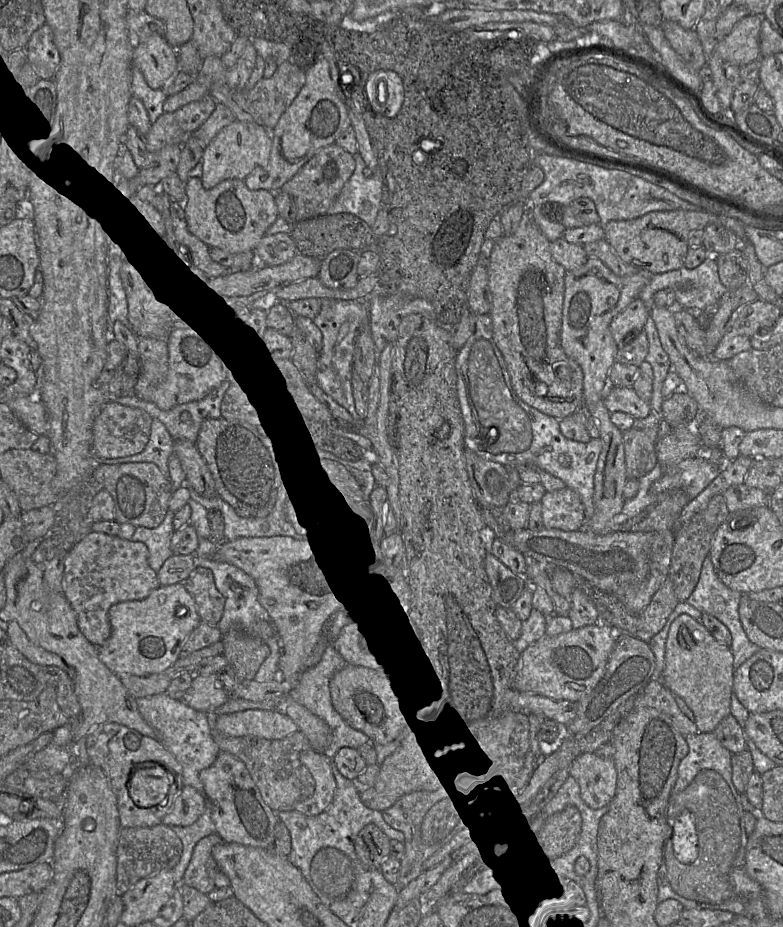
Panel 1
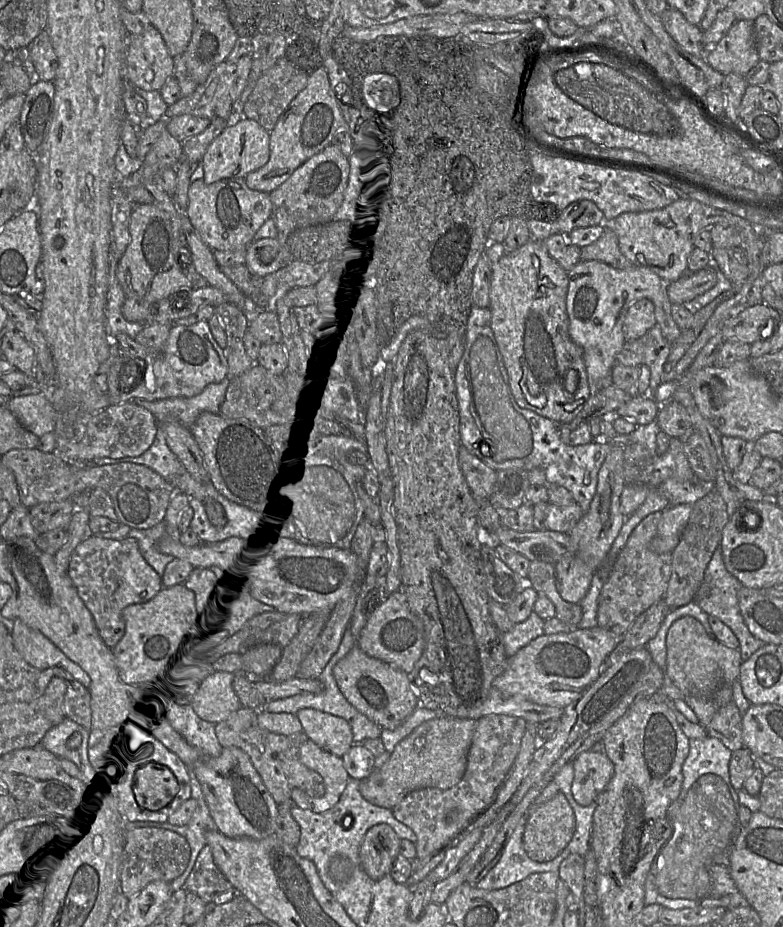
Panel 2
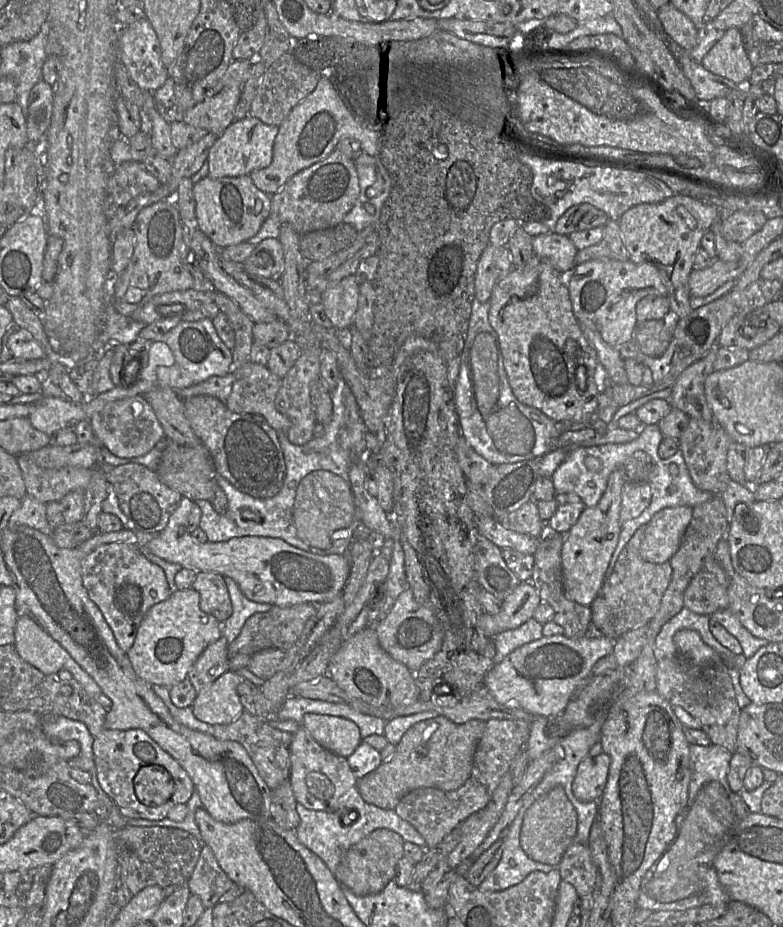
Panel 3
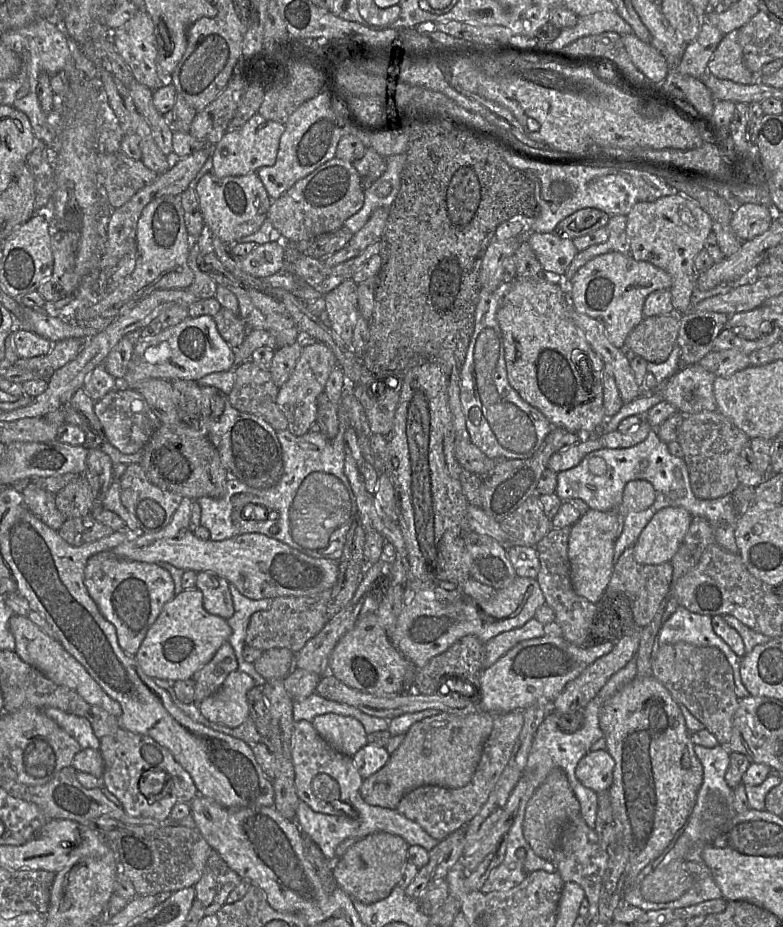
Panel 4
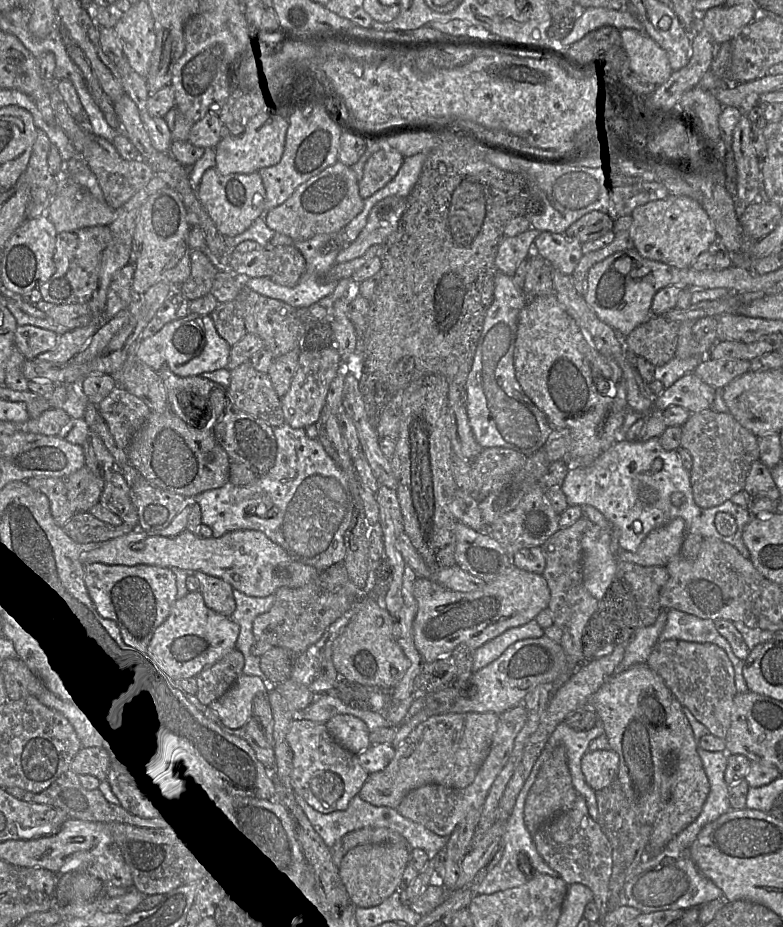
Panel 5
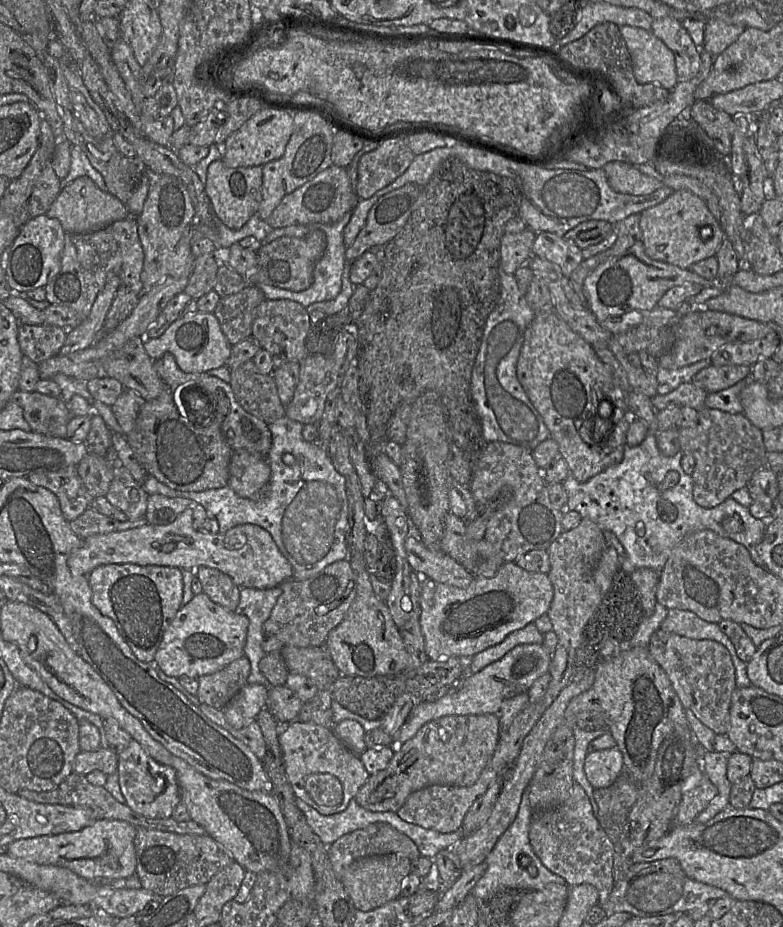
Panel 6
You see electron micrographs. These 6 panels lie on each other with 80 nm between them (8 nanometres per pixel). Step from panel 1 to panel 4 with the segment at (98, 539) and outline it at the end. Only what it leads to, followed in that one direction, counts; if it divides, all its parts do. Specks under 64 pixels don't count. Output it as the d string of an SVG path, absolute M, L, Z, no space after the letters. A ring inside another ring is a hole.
M111 550L97 553L87 561L84 585L100 613L114 625L119 646L132 657L163 606L175 596L174 581L166 569L117 557Z

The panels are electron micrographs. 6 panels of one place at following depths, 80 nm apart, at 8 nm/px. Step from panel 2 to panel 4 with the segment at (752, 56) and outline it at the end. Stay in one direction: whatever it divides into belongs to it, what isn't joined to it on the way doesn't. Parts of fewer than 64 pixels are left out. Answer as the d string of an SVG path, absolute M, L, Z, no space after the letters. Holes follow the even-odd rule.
M739 30L724 35L708 62L707 71L718 79L738 84L749 85L758 80L757 75L749 71L743 62Z

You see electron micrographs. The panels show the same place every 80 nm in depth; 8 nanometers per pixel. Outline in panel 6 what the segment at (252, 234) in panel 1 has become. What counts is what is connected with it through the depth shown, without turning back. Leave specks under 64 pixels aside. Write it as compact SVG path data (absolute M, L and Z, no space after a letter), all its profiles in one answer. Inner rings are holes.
M222 160L212 162L207 169L204 191L216 217L228 228L238 230L257 213L262 200L262 167L229 168Z

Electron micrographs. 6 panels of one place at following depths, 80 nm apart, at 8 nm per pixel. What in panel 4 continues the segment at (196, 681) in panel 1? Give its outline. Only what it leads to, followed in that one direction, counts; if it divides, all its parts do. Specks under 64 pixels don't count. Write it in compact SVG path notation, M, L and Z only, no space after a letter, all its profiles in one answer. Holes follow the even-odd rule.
M231 672L214 694L198 704L199 711L210 722L236 728L249 717L246 695L255 686L246 673Z

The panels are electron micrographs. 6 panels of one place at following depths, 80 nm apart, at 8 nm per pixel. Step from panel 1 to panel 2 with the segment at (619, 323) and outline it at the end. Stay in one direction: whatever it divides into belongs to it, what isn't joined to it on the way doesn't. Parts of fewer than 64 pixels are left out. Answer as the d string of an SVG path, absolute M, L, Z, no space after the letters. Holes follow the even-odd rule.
M646 298L639 299L629 308L625 317L623 331L626 341L641 338L656 324L653 302Z

